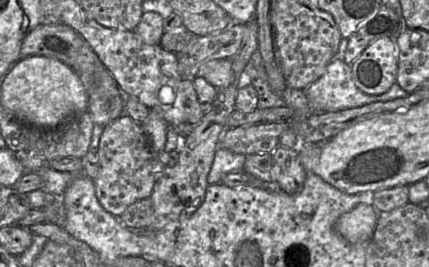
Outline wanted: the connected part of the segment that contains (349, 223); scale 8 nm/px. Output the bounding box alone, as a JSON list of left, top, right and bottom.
[335,203,379,243]

